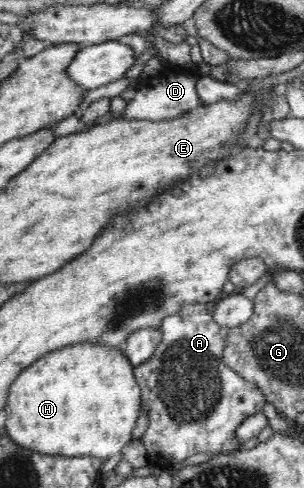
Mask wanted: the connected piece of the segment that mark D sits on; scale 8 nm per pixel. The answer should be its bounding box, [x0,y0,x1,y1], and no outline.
[122,65,204,121]

